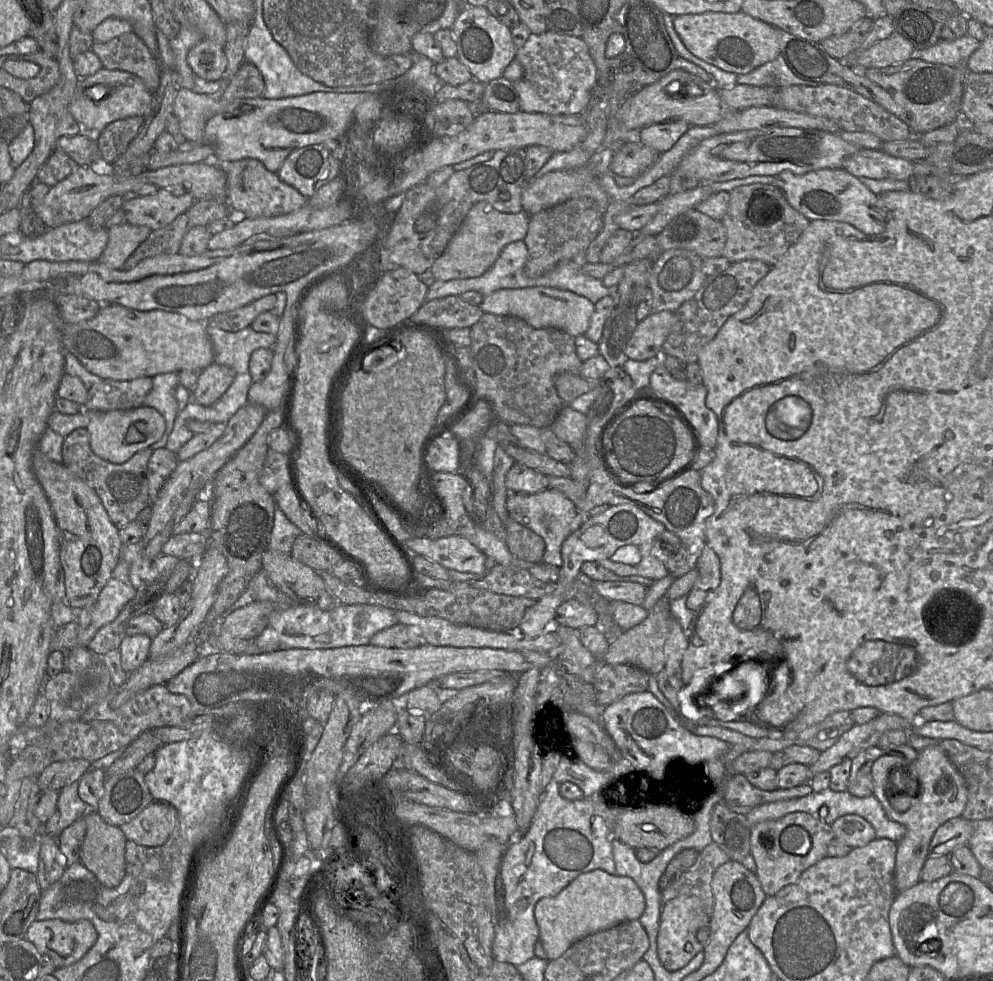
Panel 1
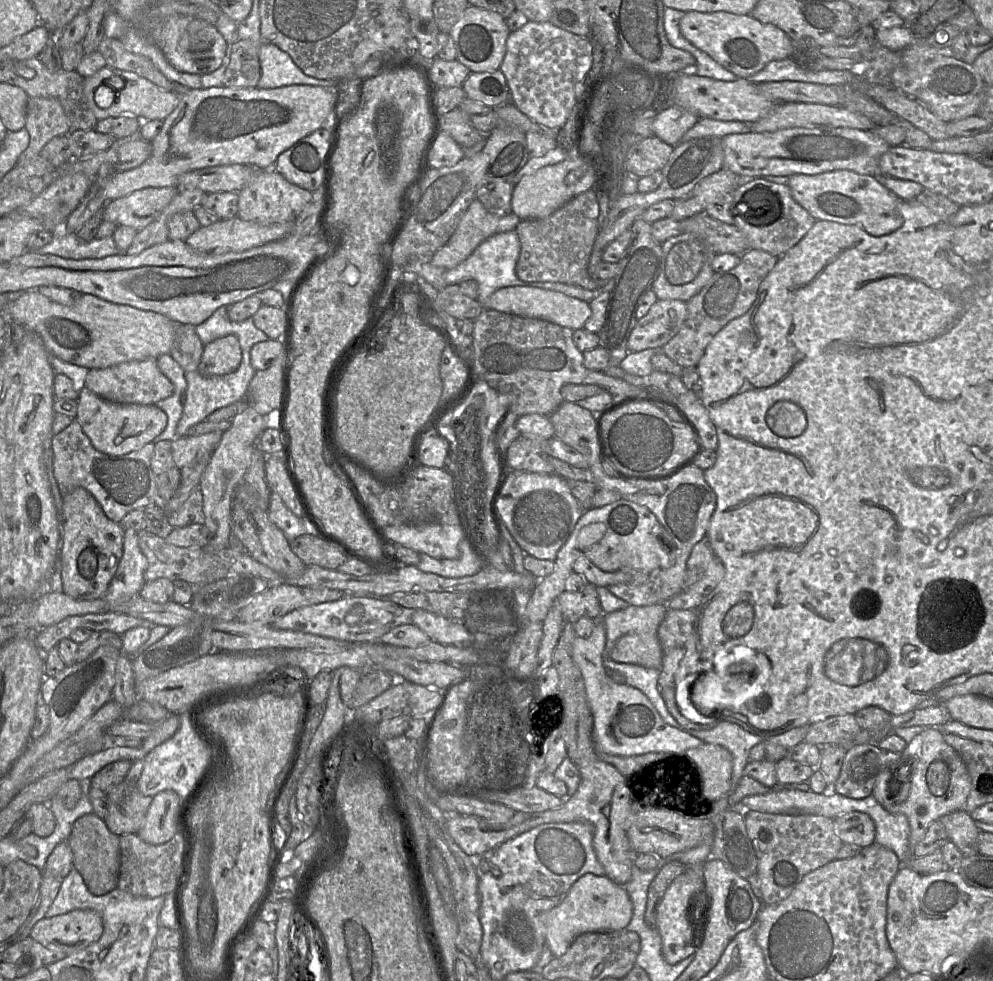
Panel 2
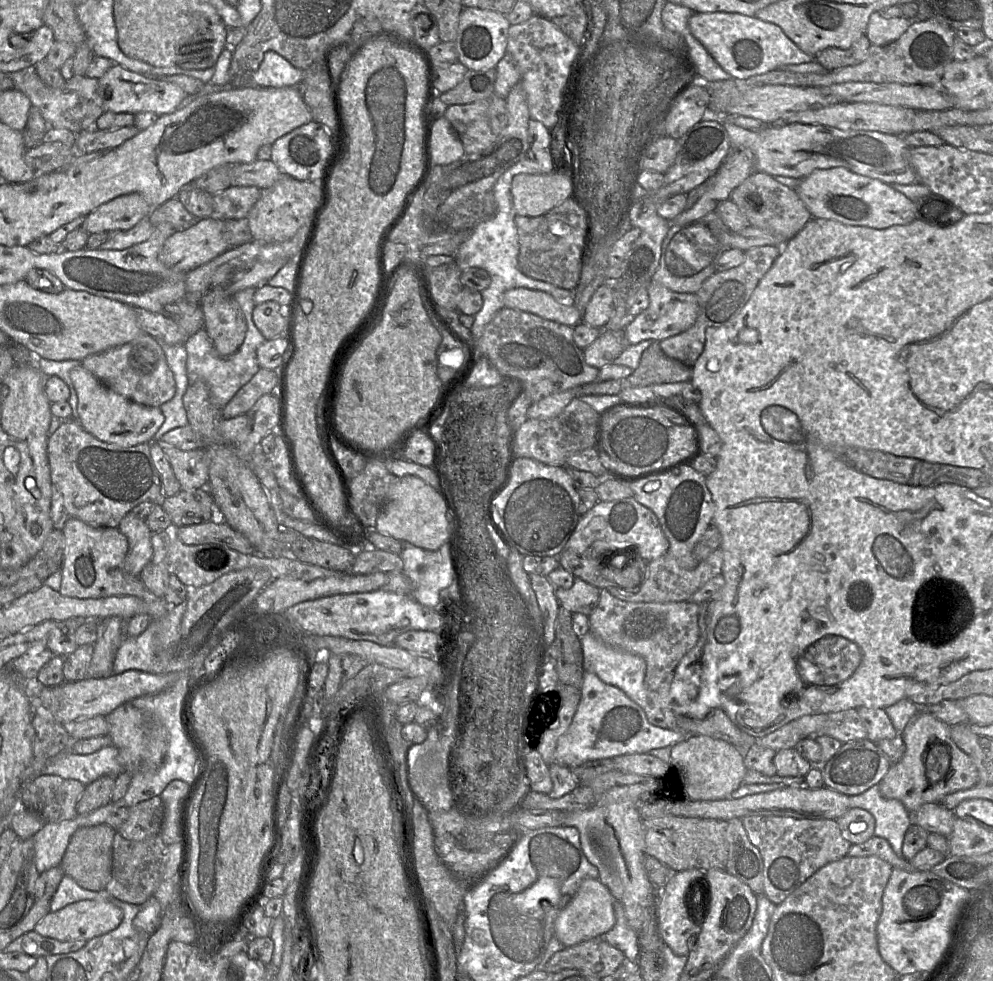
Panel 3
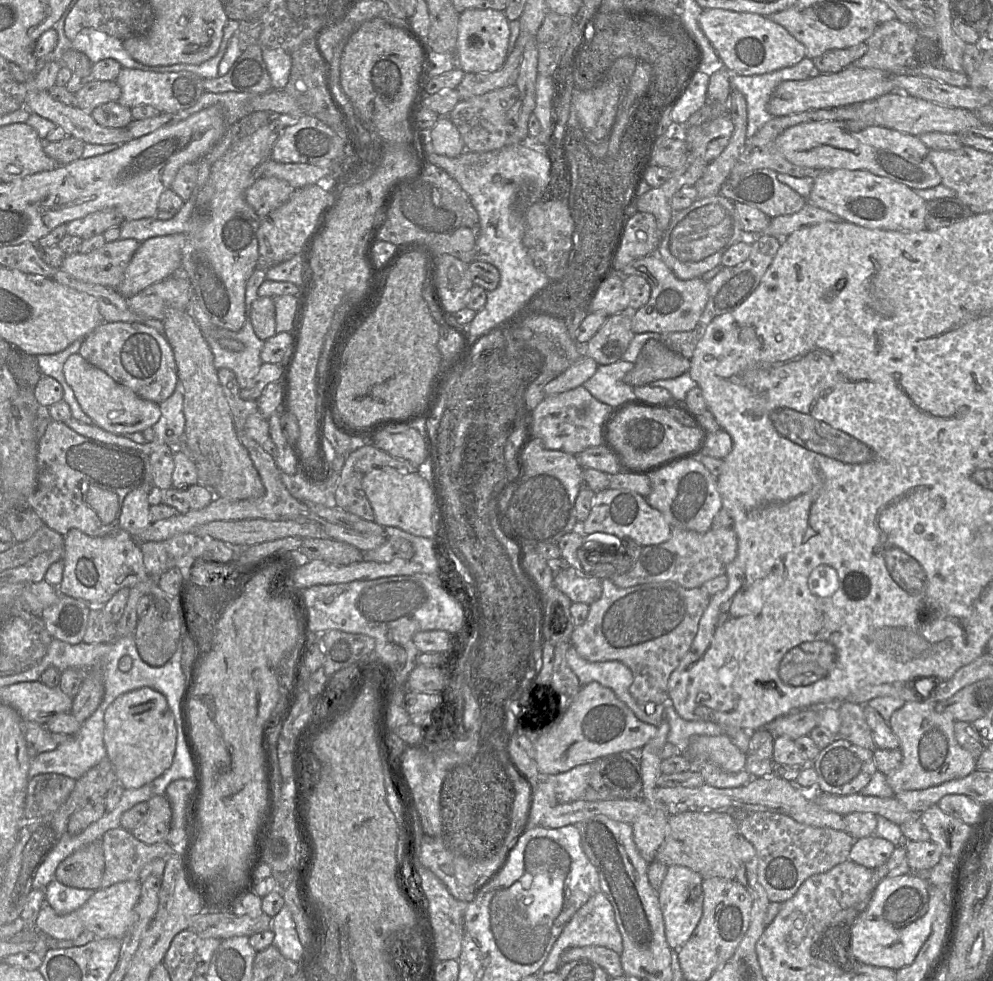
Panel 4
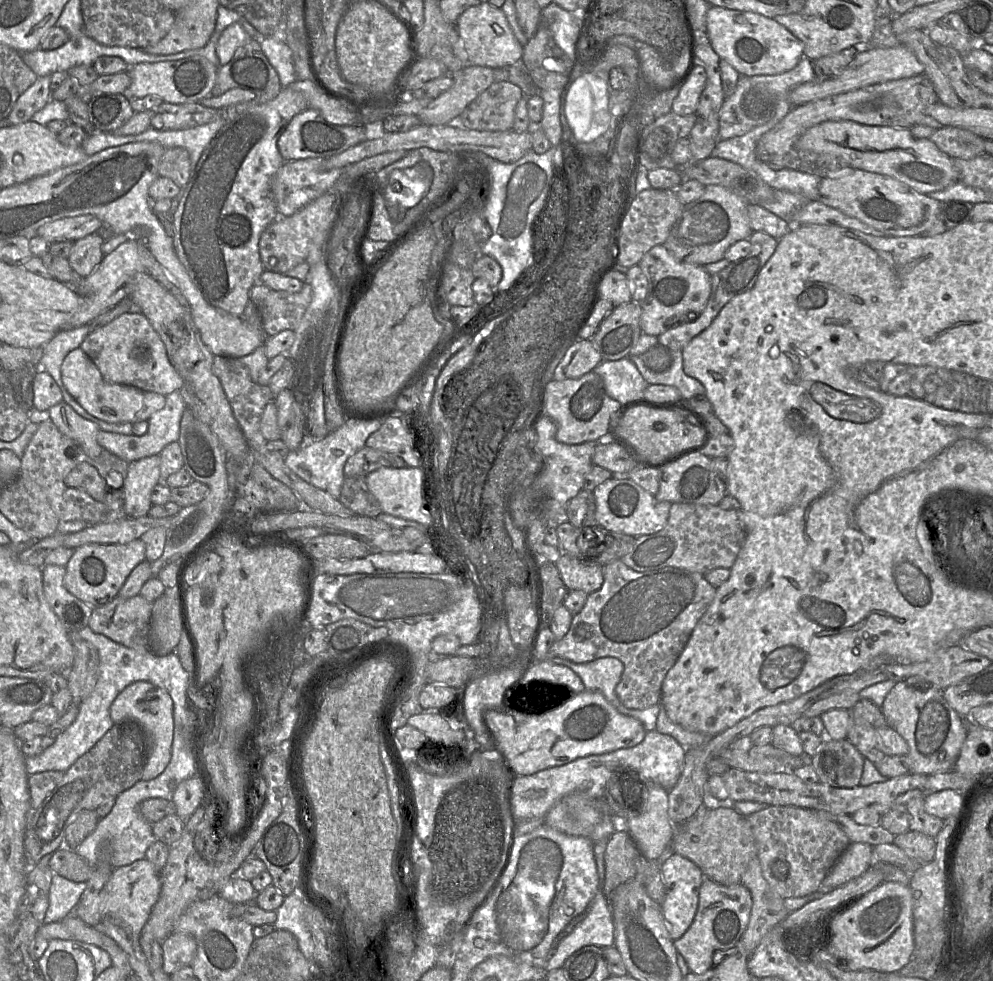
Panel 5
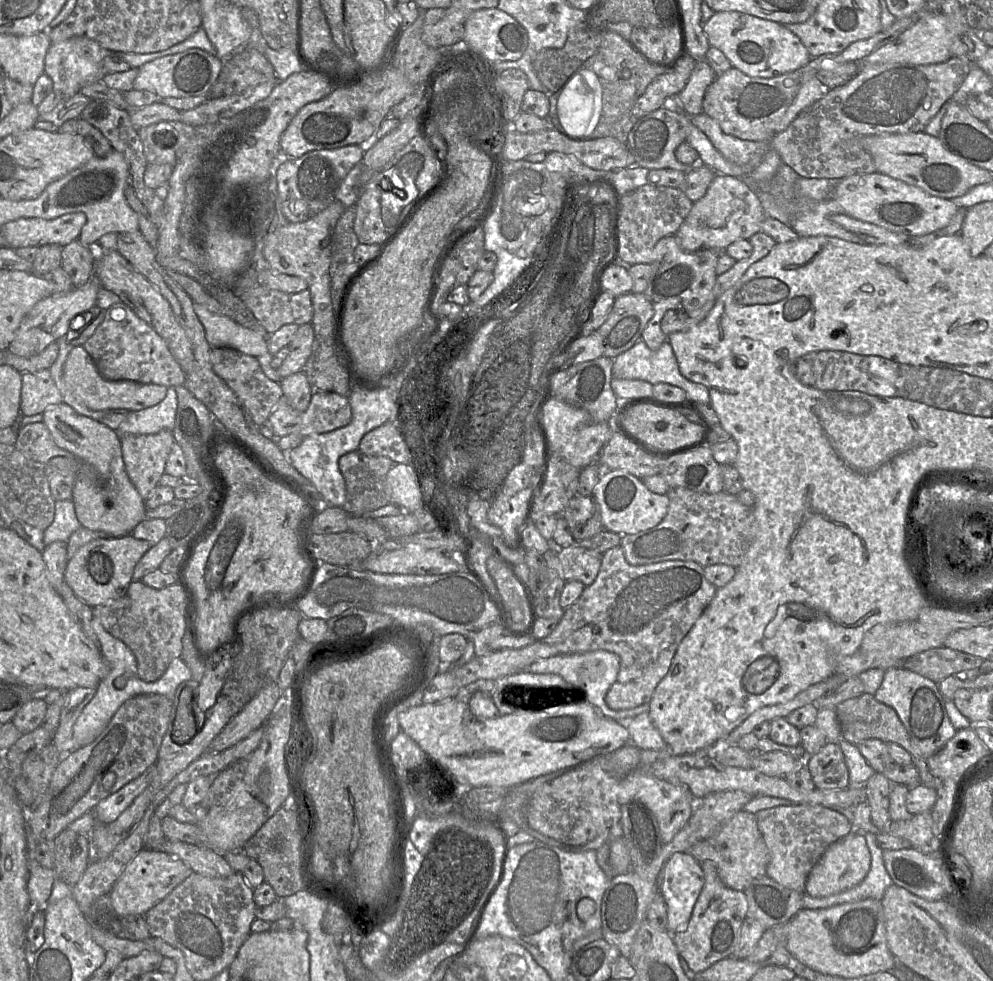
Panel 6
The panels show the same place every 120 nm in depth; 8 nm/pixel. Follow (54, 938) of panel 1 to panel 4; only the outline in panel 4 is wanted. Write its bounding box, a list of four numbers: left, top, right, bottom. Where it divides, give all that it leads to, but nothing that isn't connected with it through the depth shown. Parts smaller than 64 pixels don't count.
[35,881,140,940]

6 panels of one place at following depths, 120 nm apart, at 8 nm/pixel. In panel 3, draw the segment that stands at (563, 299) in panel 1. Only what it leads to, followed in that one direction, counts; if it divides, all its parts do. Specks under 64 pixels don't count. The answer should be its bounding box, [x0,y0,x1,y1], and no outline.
[503,288,583,327]

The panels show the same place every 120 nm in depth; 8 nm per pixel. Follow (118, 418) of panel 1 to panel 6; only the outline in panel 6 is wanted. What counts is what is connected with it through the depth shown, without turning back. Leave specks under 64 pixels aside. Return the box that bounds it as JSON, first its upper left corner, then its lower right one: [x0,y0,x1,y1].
[63,346,167,411]

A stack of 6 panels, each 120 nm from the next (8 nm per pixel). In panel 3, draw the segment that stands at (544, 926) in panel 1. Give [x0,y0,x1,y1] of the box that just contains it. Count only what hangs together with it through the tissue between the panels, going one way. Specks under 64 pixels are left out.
[554,879,617,947]

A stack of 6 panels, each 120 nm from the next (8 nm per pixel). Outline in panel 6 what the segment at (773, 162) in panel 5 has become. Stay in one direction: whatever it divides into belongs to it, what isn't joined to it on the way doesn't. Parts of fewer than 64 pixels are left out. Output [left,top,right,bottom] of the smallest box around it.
[769,56,972,179]

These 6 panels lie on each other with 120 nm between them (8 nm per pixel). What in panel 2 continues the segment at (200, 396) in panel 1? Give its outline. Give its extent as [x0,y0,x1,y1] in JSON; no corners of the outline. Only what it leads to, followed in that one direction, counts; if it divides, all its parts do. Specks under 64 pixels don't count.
[198,335,241,376]

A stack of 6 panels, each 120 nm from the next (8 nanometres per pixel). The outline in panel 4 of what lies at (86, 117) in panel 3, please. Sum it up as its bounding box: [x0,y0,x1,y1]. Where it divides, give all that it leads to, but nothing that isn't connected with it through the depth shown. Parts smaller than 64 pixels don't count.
[75,80,121,113]

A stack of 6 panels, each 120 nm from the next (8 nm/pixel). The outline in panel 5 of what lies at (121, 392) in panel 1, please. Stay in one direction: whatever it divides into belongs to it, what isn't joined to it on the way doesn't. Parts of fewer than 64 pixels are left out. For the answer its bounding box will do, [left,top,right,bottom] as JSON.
[80,312,184,396]

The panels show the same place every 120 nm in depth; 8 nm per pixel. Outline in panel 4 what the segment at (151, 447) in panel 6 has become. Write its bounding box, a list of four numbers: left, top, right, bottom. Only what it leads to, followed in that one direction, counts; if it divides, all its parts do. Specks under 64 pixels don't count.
[118,483,152,537]

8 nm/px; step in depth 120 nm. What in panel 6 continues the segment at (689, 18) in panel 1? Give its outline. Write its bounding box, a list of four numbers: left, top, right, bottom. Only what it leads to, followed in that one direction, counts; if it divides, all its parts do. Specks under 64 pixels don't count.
[703,11,811,78]

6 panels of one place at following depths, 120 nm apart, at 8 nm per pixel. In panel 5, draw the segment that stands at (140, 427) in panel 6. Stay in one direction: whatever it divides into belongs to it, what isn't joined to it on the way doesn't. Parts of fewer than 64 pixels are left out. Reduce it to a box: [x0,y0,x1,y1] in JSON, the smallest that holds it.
[97,391,186,462]

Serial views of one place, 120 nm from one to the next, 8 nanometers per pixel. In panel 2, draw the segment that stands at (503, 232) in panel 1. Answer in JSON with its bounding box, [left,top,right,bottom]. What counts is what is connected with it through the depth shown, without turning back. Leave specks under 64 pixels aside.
[431,200,521,270]

